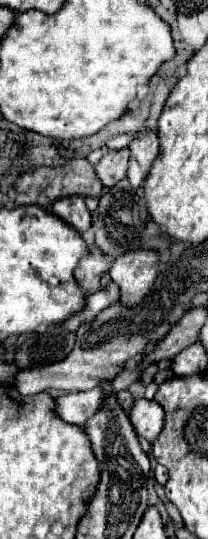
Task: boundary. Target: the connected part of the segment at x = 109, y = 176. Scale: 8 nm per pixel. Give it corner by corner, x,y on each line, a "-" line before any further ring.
121,149
121,151
109,151
109,153
105,153
103,159
95,165
97,177
101,179
101,185
105,189
111,189
121,179
125,179
127,161
129,161
129,149

